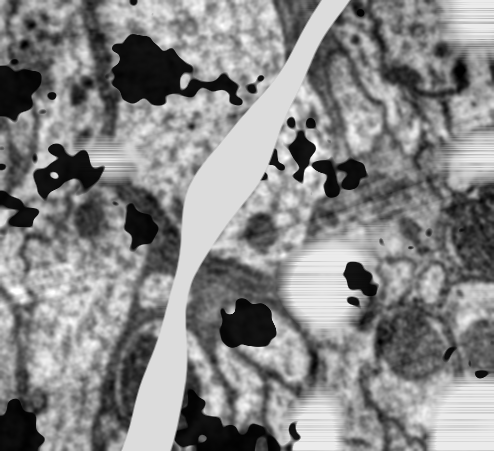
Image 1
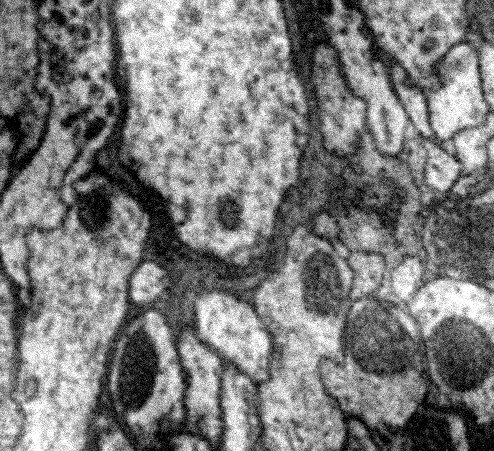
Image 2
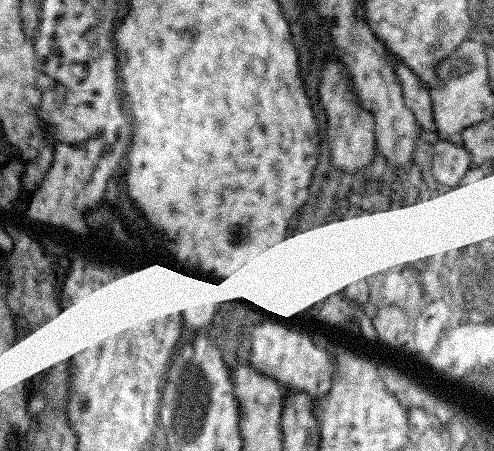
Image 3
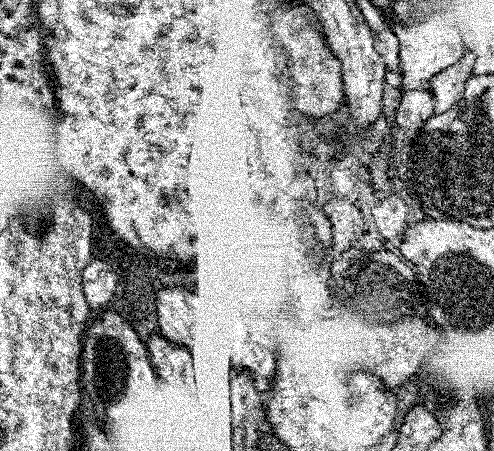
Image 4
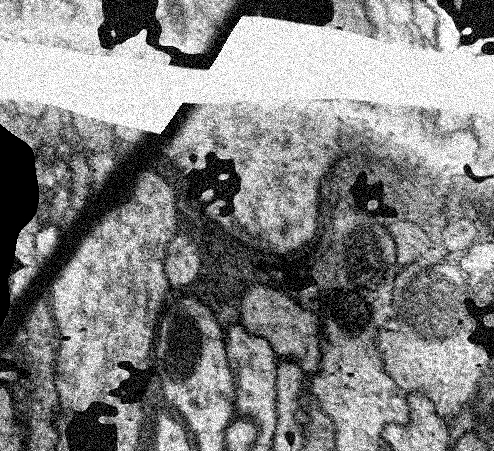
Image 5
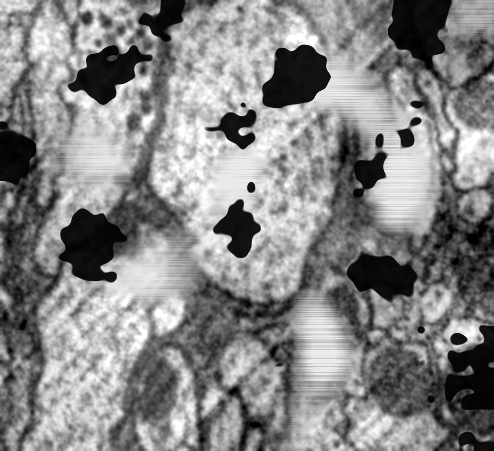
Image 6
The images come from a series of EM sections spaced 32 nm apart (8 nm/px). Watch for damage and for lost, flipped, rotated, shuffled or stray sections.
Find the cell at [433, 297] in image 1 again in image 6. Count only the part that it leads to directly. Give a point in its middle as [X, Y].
[437, 302]

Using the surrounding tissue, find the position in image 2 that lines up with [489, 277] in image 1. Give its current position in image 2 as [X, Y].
[465, 276]

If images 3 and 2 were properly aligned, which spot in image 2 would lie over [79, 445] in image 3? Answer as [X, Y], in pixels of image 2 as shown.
[25, 427]

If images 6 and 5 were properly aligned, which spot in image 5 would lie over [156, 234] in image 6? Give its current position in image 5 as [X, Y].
[155, 184]

